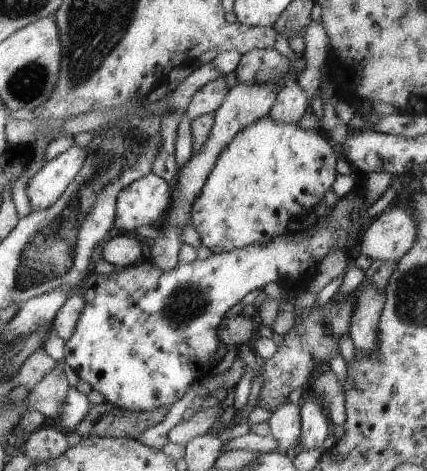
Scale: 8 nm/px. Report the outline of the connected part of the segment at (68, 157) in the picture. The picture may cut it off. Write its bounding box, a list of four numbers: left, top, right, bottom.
[27,144,87,210]

